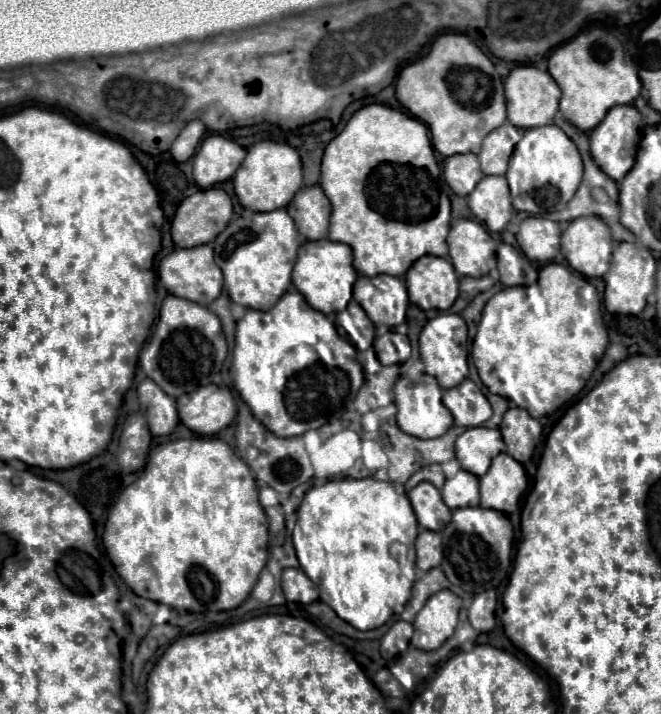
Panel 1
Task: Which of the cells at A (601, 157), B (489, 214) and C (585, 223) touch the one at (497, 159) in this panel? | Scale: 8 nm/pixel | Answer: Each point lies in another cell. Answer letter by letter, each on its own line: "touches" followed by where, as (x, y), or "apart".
A: apart
B: touches (493, 174)
C: apart

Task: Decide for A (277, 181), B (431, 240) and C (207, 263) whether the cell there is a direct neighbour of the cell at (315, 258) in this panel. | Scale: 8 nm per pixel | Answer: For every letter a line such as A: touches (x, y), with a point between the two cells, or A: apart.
A: apart
B: touches (350, 251)
C: apart

